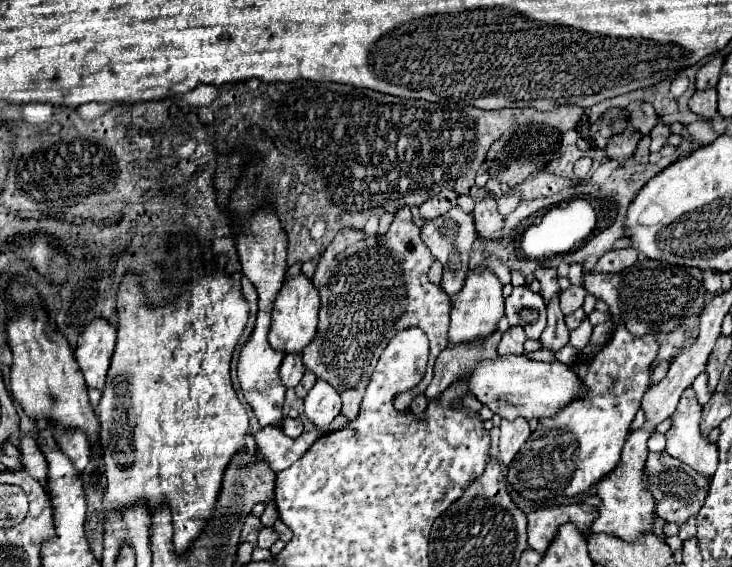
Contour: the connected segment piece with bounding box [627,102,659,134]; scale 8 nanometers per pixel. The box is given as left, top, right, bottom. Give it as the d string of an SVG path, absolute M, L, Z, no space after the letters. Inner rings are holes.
M643 102L641 110L629 112L629 118L627 118L627 120L629 120L631 126L637 128L641 134L649 134L649 130L659 122L659 116L655 114L655 110L653 110L651 104Z

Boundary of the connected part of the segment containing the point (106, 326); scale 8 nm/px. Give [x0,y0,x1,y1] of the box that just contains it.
[75,318,115,390]

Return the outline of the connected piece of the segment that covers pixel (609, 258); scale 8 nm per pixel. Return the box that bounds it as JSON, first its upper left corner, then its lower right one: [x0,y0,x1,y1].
[593,248,637,272]

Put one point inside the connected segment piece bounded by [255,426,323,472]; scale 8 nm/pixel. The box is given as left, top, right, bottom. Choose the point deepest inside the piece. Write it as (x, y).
(280, 451)

